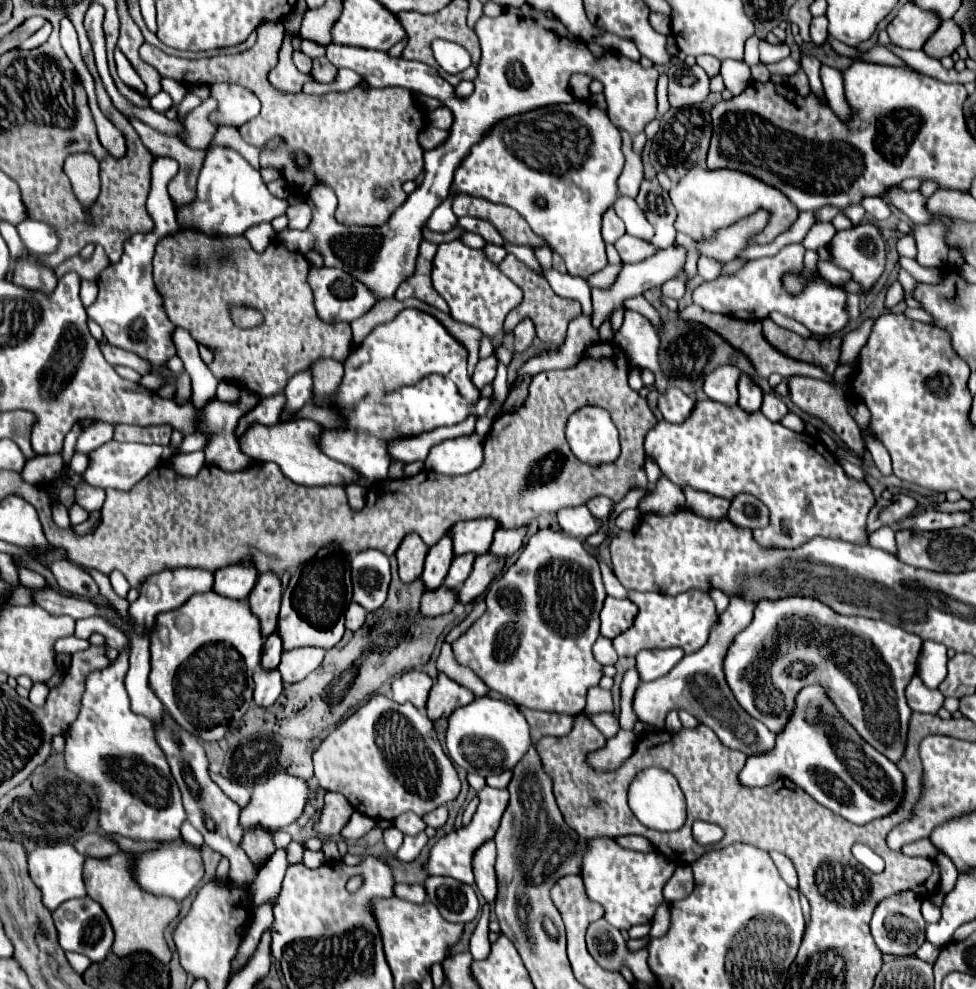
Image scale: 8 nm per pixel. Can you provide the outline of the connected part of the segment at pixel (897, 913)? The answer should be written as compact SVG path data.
M901 892L897 896L889 896L883 900L873 914L871 920L871 936L881 950L881 954L893 954L893 956L907 956L915 954L923 940L925 940L925 920L921 916L921 898L913 892Z

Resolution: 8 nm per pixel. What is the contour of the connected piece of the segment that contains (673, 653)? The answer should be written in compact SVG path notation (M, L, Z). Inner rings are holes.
M681 648L667 650L643 650L637 656L637 670L643 682L651 682L671 672L671 668L685 656Z

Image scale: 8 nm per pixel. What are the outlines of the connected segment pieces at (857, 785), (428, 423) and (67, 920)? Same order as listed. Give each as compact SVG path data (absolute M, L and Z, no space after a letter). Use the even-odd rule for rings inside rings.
M809 686L799 692L789 724L777 734L775 748L749 756L739 780L745 786L767 786L781 776L853 824L867 824L893 812L903 798L903 774L899 768L861 740L857 730L833 708L827 690L821 686Z
M429 374L413 386L401 386L397 388L397 392L389 392L385 396L365 396L365 400L357 404L357 408L349 408L349 412L341 410L345 428L341 430L323 428L319 436L319 446L329 458L351 466L353 470L363 474L369 482L387 480L391 464L387 442L411 438L439 426L455 426L467 420L469 416L481 418L487 414L493 402L495 402L493 396L481 396L475 404L469 404L459 394L453 380L439 374Z
M83 896L77 900L67 900L53 912L53 920L59 932L59 944L65 952L79 952L89 956L93 962L105 960L105 956L111 952L113 946L113 926L103 912L101 904L97 904L93 898Z

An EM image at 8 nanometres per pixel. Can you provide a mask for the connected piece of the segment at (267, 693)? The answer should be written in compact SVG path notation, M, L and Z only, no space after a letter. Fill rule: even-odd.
M257 668L255 676L255 702L259 706L271 706L273 700L277 700L277 696L283 692L283 680L281 680L281 672L277 672L277 668L273 670L265 670L265 668Z

